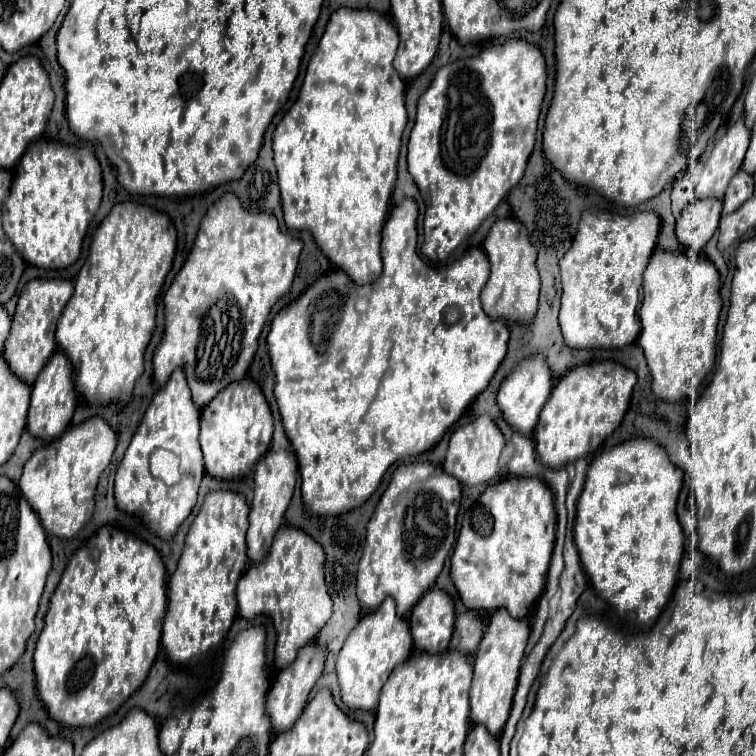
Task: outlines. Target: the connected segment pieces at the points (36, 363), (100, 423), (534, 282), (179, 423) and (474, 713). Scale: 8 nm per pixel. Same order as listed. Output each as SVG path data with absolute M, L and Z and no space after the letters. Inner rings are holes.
M35 278L27 282L27 286L21 290L13 324L11 324L11 332L5 340L3 358L23 382L33 384L37 374L43 370L43 366L51 358L51 354L57 350L57 340L55 340L57 320L71 296L73 296L73 284L67 278L51 278L51 280Z
M95 416L71 426L61 438L37 448L25 462L19 488L49 534L57 538L73 538L89 522L93 514L95 486L111 462L115 444L115 432L103 418Z
M513 216L499 218L489 230L483 250L491 262L491 276L481 294L483 310L489 314L489 318L505 318L509 324L531 322L539 300L539 272L535 264L537 248L531 244L525 226L521 226L521 222L517 222Z
M175 370L167 384L151 400L115 476L115 498L117 506L131 514L141 514L153 532L169 540L191 514L197 502L199 482L203 478L203 454L199 448L199 410L191 400L191 392L183 370ZM155 450L169 450L181 460L181 482L177 486L165 486L155 480L149 472L149 456Z
M497 610L491 614L489 626L483 634L483 640L475 656L475 678L471 686L471 722L483 724L493 736L501 734L509 718L527 640L529 640L529 616L513 620L507 610Z

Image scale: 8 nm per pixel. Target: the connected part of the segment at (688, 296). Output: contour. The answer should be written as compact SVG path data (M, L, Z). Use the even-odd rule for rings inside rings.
M655 252L643 274L643 304L639 310L641 334L639 346L645 352L647 366L653 378L653 392L669 402L685 399L693 388L698 388L705 376L715 368L717 359L717 326L721 314L721 280L711 260L703 254L685 252Z

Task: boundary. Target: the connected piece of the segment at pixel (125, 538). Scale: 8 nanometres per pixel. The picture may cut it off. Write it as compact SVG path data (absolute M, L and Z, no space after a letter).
M103 526L69 560L53 592L43 632L35 642L37 692L49 716L73 728L91 728L113 714L147 678L161 640L167 610L165 566L153 548L131 538L117 526Z

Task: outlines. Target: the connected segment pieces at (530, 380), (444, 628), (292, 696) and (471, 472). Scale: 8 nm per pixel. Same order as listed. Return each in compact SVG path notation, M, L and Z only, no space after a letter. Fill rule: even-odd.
M541 354L529 356L517 364L517 368L501 382L497 392L497 406L503 412L505 420L513 426L513 430L521 434L531 434L533 426L539 420L541 406L545 406L549 394L553 390L553 376L547 360Z
M441 588L427 590L413 608L409 626L415 648L429 654L445 652L455 628L453 598Z
M313 640L313 642L305 644L305 646L299 650L297 658L295 658L287 668L283 668L283 670L279 672L277 680L273 682L273 686L271 686L269 694L267 694L267 714L269 714L269 718L271 718L271 724L273 724L273 730L275 730L275 732L289 730L289 728L297 722L297 718L301 716L301 712L303 712L303 708L305 708L305 704L307 704L309 692L313 690L313 686L317 684L317 680L321 678L321 674L323 674L323 670L325 670L327 652L329 652L329 650L325 650L325 646L319 646L319 642Z
M483 414L473 422L461 426L457 432L453 432L449 450L443 462L443 470L467 486L477 486L481 482L487 482L497 474L497 462L503 446L505 446L505 436L501 434L499 426L489 414Z

